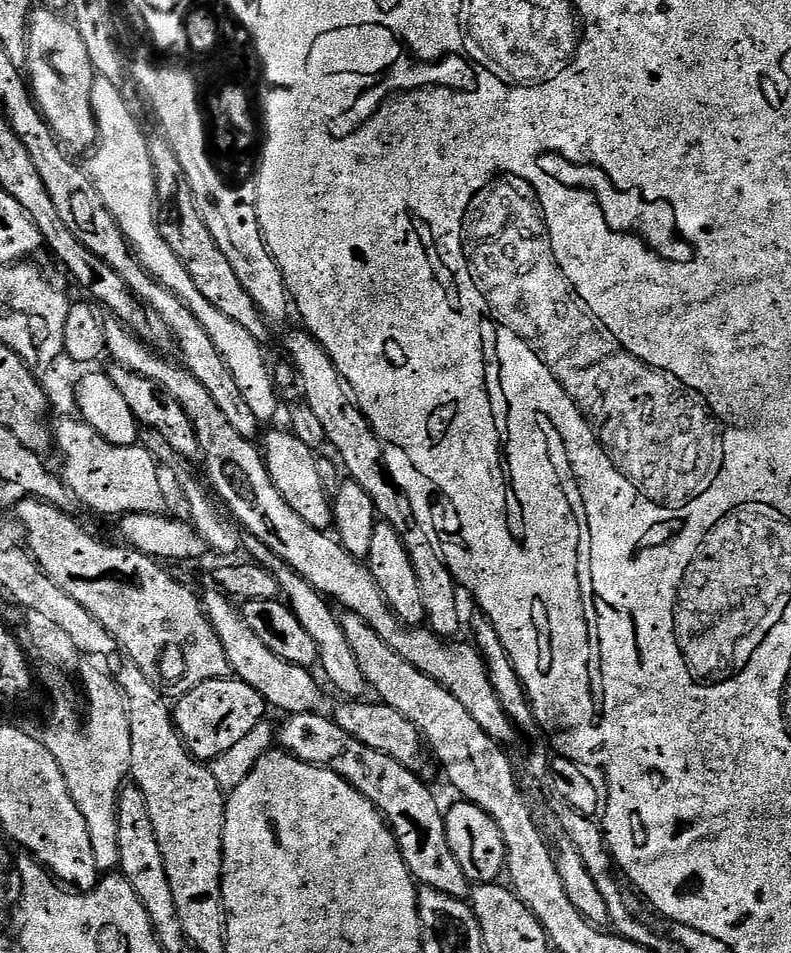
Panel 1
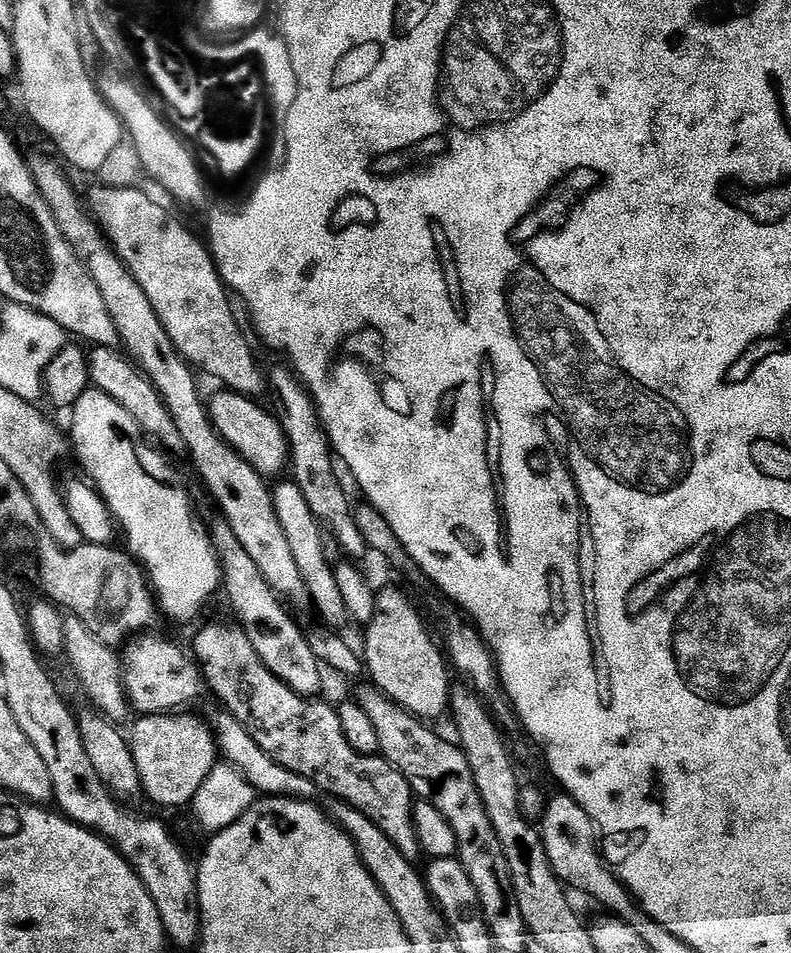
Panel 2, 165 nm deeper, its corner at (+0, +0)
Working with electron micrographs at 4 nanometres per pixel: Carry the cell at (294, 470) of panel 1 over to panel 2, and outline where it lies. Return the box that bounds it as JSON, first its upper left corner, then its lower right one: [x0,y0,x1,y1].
[210,390,289,478]

